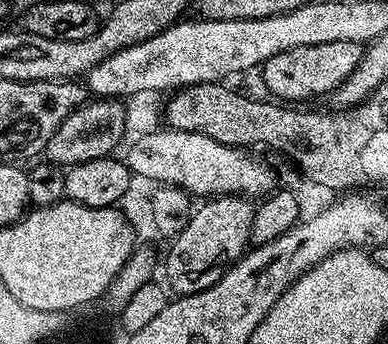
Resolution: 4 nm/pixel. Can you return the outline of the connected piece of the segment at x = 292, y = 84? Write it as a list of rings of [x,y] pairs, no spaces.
[[[333,42],[332,44],[312,44],[304,48],[292,48],[272,56],[262,63],[262,82],[271,90],[275,99],[286,104],[302,104],[305,98],[318,98],[321,94],[333,95],[334,90],[360,64],[363,47],[357,42]]]

